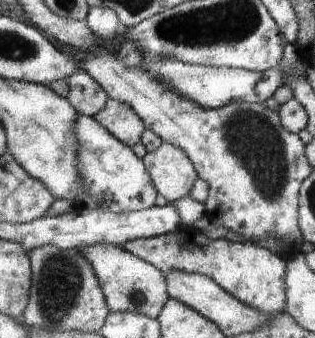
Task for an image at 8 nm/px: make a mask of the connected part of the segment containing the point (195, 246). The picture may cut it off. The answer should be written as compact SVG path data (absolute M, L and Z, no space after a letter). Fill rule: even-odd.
M178 228L154 238L142 237L124 243L122 248L143 258L165 275L172 271L199 274L212 278L238 300L263 313L282 313L287 305L287 261L278 253L254 241L210 239L193 228Z

